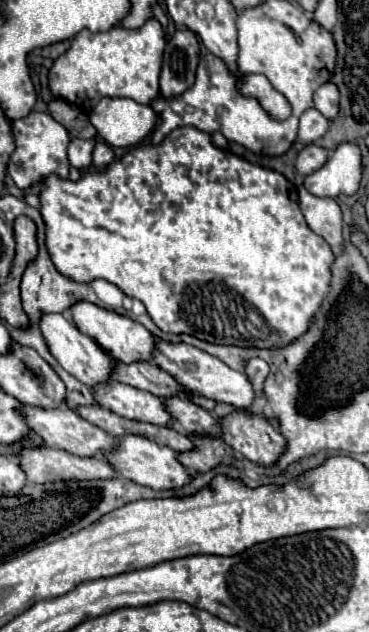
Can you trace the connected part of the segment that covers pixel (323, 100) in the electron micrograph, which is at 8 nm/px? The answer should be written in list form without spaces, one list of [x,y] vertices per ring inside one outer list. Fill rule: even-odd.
[[[332,81],[322,83],[316,91],[314,91],[314,107],[328,119],[334,119],[338,113],[338,87]]]

